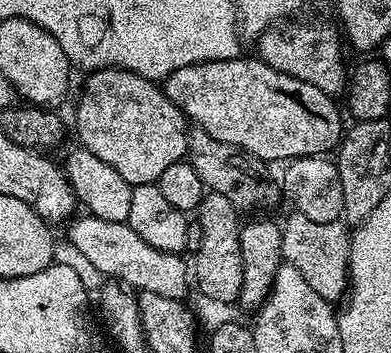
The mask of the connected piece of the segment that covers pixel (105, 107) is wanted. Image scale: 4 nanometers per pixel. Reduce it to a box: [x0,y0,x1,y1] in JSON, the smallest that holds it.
[75,67,189,184]

